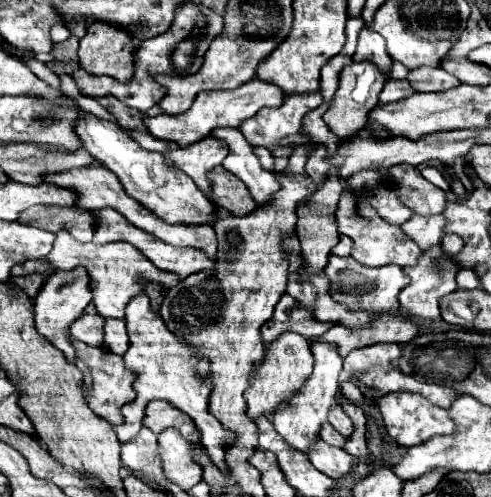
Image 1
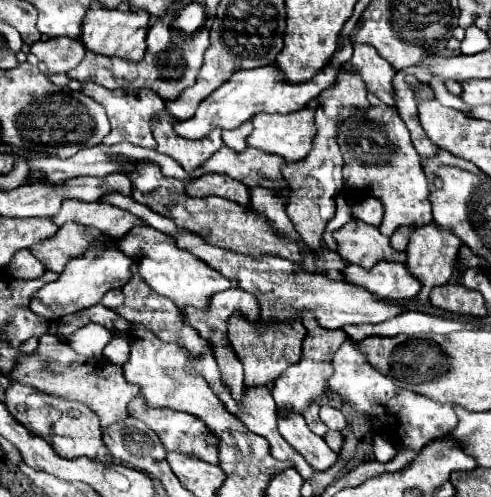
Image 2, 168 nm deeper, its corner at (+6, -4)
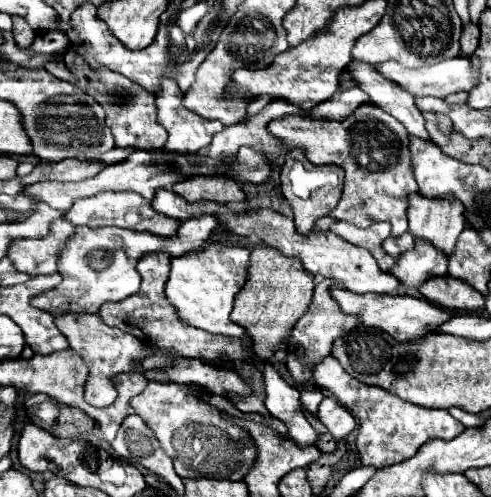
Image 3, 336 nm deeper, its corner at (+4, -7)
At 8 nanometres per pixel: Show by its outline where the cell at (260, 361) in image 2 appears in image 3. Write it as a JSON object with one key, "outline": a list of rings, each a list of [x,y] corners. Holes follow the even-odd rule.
{"outline":[[[260,244],[252,248],[248,282],[242,292],[236,296],[232,310],[232,320],[246,328],[246,334],[252,340],[252,350],[258,358],[272,358],[280,346],[290,336],[294,324],[304,316],[312,294],[314,294],[314,276],[310,276],[298,258],[288,258],[276,252],[274,248]]]}

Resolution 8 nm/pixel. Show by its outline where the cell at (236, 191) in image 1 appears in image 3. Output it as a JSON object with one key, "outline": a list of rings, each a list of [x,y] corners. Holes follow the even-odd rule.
{"outline":[[[218,174],[218,176],[192,176],[184,182],[178,182],[172,186],[176,194],[186,198],[188,202],[198,202],[198,200],[212,200],[218,204],[230,204],[230,202],[242,202],[244,192],[242,188]]]}

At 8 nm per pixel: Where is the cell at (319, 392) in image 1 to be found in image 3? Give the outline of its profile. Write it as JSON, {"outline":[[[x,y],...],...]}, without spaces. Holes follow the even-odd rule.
{"outline":[[[322,280],[316,290],[314,290],[314,298],[312,298],[312,304],[308,308],[308,312],[296,322],[296,326],[292,328],[290,332],[290,338],[288,338],[288,356],[286,356],[286,366],[292,374],[292,378],[298,382],[298,384],[306,384],[312,380],[312,366],[326,358],[332,350],[332,342],[340,336],[344,336],[346,332],[350,332],[356,324],[358,324],[358,318],[356,316],[348,316],[340,310],[338,302],[332,298],[332,290],[334,288],[344,288],[340,282],[336,280]]]}

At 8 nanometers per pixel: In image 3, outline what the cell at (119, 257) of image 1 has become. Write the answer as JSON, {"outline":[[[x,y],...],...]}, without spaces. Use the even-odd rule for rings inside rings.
{"outline":[[[58,218],[50,224],[50,234],[44,238],[12,240],[6,258],[10,258],[12,266],[18,272],[26,272],[32,276],[54,274],[58,252],[72,234],[74,224],[70,224],[66,218]]]}

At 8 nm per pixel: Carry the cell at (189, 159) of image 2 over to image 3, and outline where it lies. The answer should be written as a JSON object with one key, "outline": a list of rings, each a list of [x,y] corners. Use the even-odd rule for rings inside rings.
{"outline":[[[162,78],[160,80],[160,90],[156,92],[156,104],[158,104],[158,122],[170,134],[168,142],[164,146],[168,152],[196,152],[198,148],[208,146],[212,142],[212,136],[224,128],[220,122],[206,120],[206,118],[186,110],[182,100],[184,100],[184,92],[178,88],[178,82],[170,80],[170,78]]]}

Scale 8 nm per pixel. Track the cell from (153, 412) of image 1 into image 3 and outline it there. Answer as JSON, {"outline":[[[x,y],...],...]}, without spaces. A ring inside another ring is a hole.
{"outline":[[[150,380],[148,386],[134,396],[132,406],[154,432],[164,452],[172,458],[174,470],[180,478],[244,480],[244,476],[254,468],[258,454],[248,430],[224,420],[214,406],[200,400],[200,396],[190,388],[192,384]]]}

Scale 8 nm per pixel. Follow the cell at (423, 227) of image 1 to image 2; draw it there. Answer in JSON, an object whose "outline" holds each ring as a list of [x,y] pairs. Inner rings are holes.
{"outline":[[[400,227],[400,229],[396,229],[394,231],[394,235],[390,237],[390,245],[396,249],[396,251],[404,251],[406,249],[406,245],[408,245],[408,239],[410,239],[410,233],[412,233],[414,229],[412,227]]]}

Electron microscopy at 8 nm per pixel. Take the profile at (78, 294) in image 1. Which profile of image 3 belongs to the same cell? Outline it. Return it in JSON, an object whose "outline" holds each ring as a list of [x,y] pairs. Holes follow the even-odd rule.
{"outline":[[[202,214],[198,218],[190,218],[190,220],[182,222],[176,236],[160,236],[160,234],[150,234],[150,232],[130,232],[126,228],[82,228],[82,226],[76,226],[74,236],[64,244],[64,248],[58,254],[58,272],[62,274],[62,282],[52,290],[34,296],[30,300],[30,304],[34,308],[50,312],[52,316],[62,314],[62,312],[92,312],[92,314],[96,314],[104,302],[118,302],[118,300],[130,298],[132,294],[138,292],[140,276],[136,272],[136,260],[144,252],[164,250],[164,252],[170,252],[172,256],[182,256],[182,254],[190,252],[194,246],[200,248],[218,226],[220,226],[218,218],[210,216],[210,214]]]}

